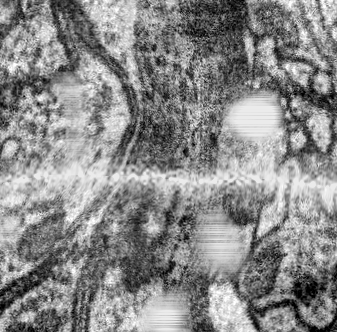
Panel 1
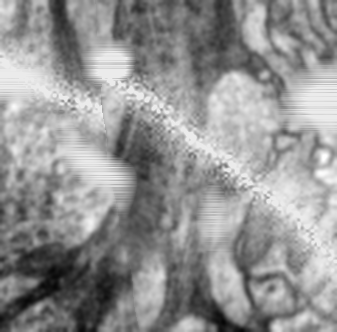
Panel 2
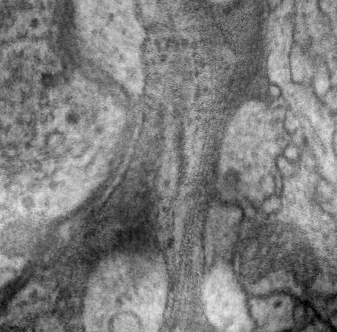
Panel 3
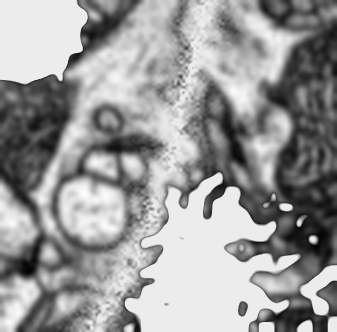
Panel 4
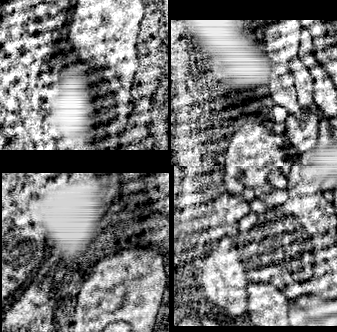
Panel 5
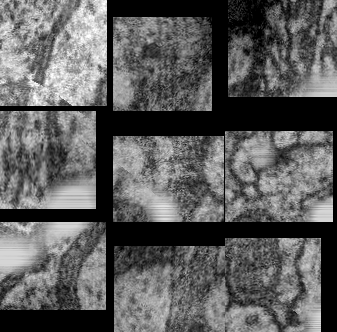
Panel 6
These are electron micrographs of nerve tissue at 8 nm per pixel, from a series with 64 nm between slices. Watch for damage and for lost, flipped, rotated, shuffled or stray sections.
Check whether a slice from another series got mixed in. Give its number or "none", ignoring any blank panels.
4

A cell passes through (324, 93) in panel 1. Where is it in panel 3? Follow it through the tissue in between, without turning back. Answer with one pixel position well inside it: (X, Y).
(321, 81)

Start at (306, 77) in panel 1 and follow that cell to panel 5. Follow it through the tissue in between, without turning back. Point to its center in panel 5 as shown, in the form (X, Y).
(305, 86)

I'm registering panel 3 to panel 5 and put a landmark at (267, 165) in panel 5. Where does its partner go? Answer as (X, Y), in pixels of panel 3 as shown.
(261, 143)

